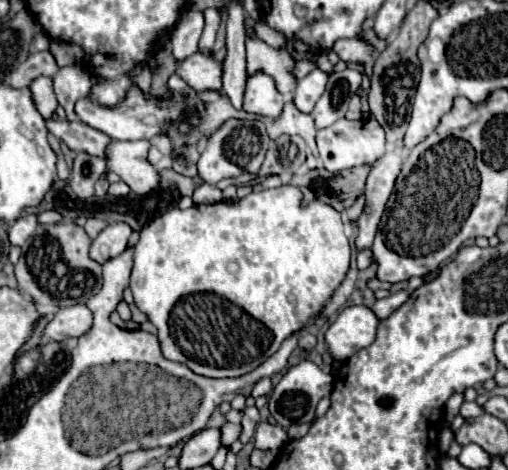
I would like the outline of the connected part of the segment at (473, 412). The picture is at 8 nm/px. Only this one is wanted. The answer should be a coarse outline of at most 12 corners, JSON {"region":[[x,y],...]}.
{"region":[[464,401],[460,415],[480,417],[484,409],[476,401]]}

